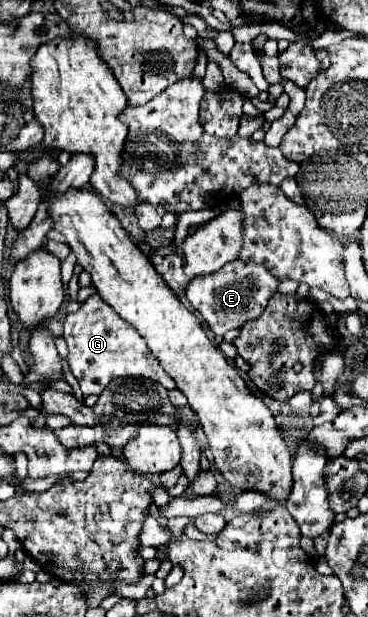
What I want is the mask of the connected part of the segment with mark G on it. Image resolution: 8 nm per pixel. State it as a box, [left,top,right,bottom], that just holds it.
[63,294,175,396]

